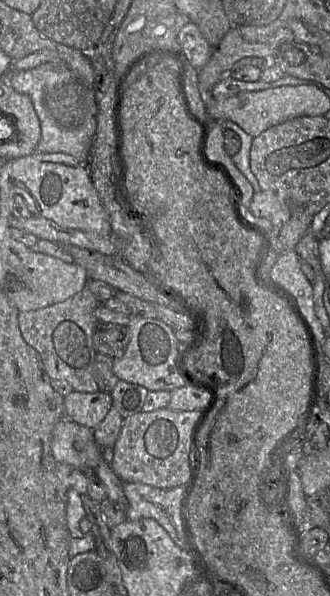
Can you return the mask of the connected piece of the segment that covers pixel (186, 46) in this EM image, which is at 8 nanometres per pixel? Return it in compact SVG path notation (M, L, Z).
M189 22L181 28L178 42L185 58L197 70L207 64L214 49L193 22Z

